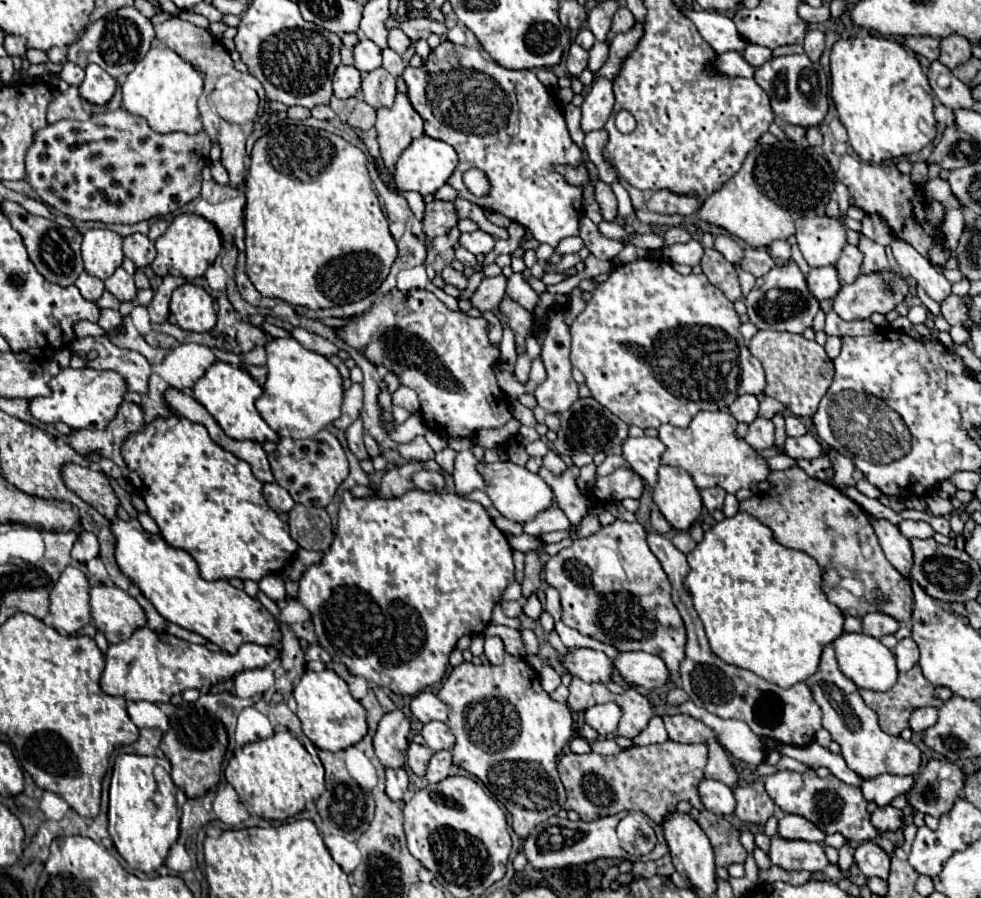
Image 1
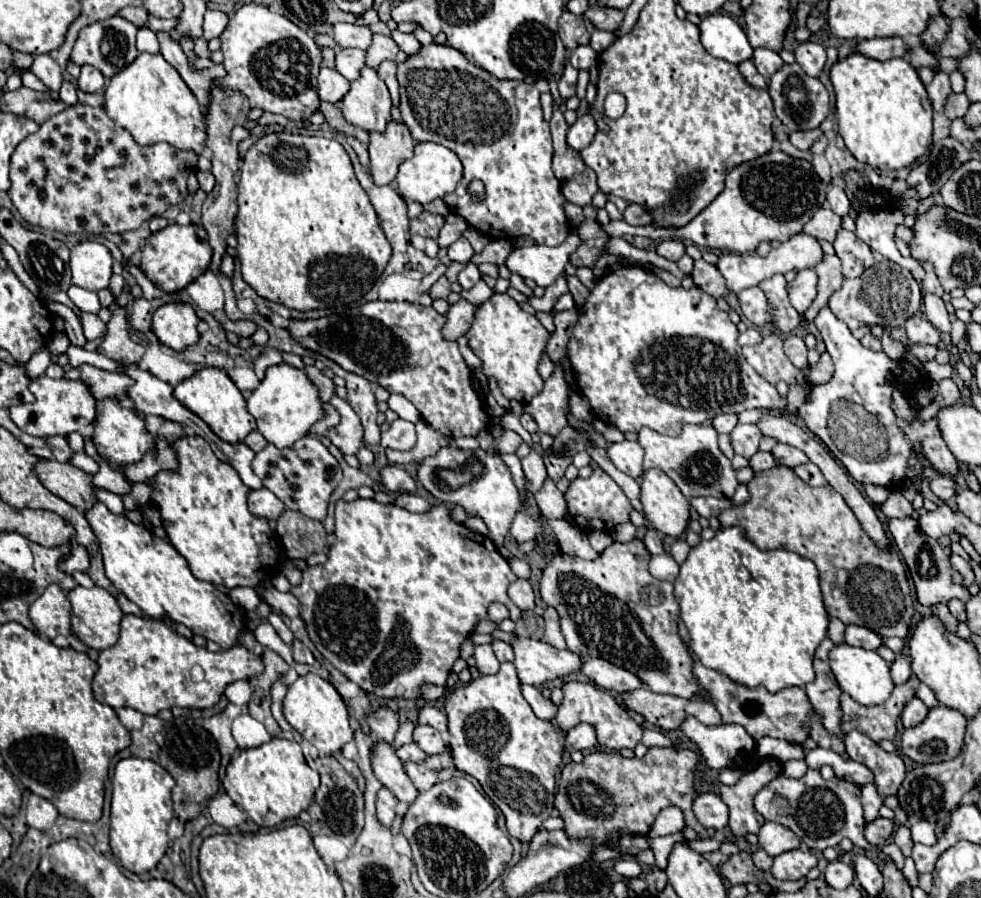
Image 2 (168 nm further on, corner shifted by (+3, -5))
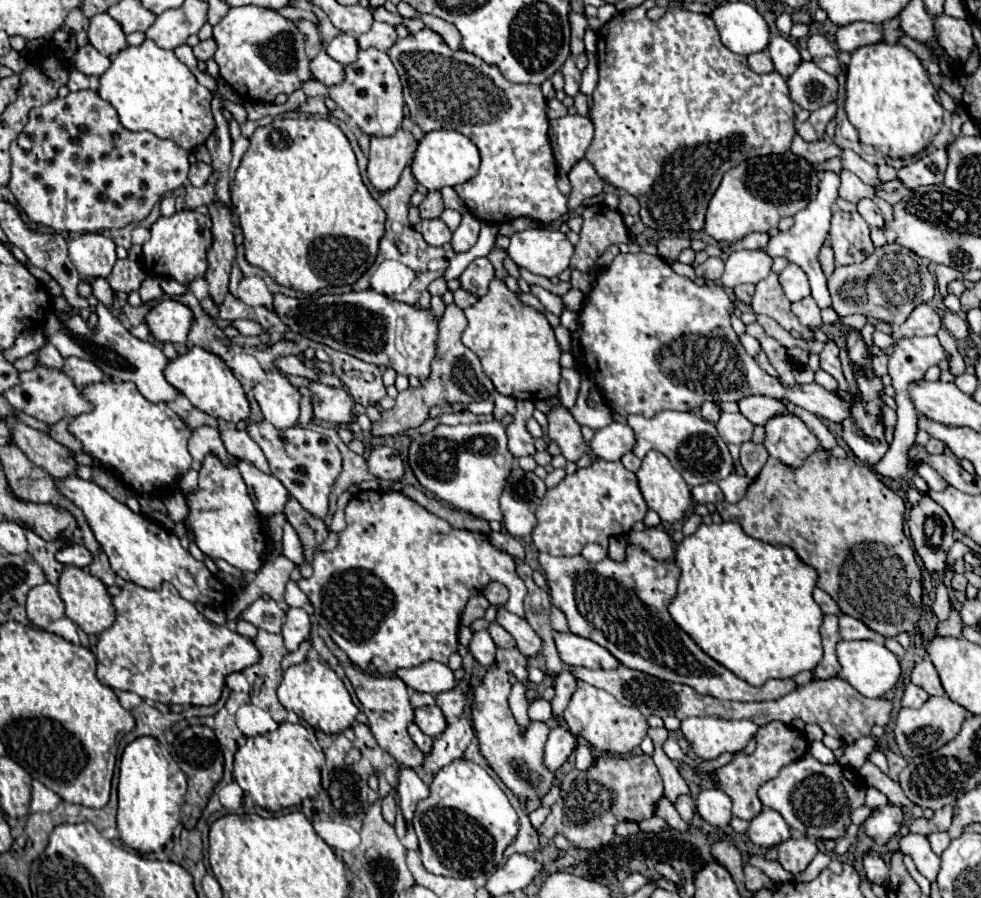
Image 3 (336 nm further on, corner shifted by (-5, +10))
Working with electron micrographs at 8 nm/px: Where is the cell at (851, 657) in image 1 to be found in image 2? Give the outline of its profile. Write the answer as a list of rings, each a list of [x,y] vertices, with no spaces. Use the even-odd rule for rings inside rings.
[[[847,643],[835,645],[829,653],[831,671],[845,693],[849,693],[861,705],[879,705],[889,699],[893,691],[893,681],[889,673],[889,665],[879,657],[877,651],[869,651],[863,647],[851,647]]]

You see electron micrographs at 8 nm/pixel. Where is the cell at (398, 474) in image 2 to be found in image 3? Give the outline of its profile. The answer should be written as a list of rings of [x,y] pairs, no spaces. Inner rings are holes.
[[[391,446],[375,448],[367,458],[367,468],[371,468],[371,474],[381,480],[395,482],[403,478],[403,460]]]

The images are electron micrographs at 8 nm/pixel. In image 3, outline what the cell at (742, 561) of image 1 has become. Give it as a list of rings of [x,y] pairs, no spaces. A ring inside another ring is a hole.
[[[721,522],[721,524],[701,524],[697,528],[695,534],[687,536],[675,550],[675,564],[679,566],[681,570],[681,576],[679,576],[679,588],[677,588],[677,596],[673,598],[673,602],[669,604],[669,614],[671,618],[677,622],[677,626],[687,632],[693,642],[707,654],[711,656],[715,662],[719,662],[721,666],[725,666],[727,670],[731,670],[737,678],[749,682],[751,686],[763,686],[769,678],[793,678],[795,674],[803,672],[803,670],[813,670],[821,658],[823,658],[823,648],[821,648],[821,636],[819,636],[819,628],[821,628],[821,622],[823,622],[823,612],[821,608],[817,606],[817,602],[813,600],[813,588],[817,586],[817,572],[803,564],[797,554],[793,552],[793,548],[789,546],[783,546],[783,548],[777,548],[777,546],[771,546],[767,542],[761,542],[757,538],[751,538],[743,532],[743,528],[737,524],[737,522]]]

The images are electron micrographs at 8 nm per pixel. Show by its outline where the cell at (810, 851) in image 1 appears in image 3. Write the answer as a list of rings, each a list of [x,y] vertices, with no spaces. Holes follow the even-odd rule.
[[[799,836],[781,842],[777,850],[779,850],[779,858],[777,858],[779,864],[791,874],[799,874],[809,866],[813,856],[817,854],[817,844],[807,836]]]

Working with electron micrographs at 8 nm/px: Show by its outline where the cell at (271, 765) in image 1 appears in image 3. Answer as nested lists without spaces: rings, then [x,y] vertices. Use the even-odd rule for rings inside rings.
[[[283,722],[275,732],[267,732],[255,738],[247,738],[247,742],[235,754],[233,778],[243,788],[245,794],[253,798],[255,804],[269,812],[279,812],[283,808],[291,808],[301,804],[305,798],[313,798],[321,791],[321,768],[325,764],[324,754],[319,754],[309,742],[309,732],[301,724]]]

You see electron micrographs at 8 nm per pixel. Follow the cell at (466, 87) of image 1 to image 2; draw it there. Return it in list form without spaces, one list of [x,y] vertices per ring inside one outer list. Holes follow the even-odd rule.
[[[437,43],[423,45],[417,55],[411,55],[397,67],[401,119],[409,127],[413,139],[445,145],[461,159],[465,167],[465,175],[457,183],[455,191],[443,197],[447,207],[489,239],[531,237],[537,245],[561,245],[569,235],[569,223],[565,217],[565,197],[559,181],[551,173],[553,143],[549,123],[541,111],[537,87],[513,79],[495,79],[489,71],[483,71],[479,65],[471,63],[461,51]],[[471,179],[481,179],[485,183],[487,199],[483,199],[479,205],[475,205],[467,193]]]

